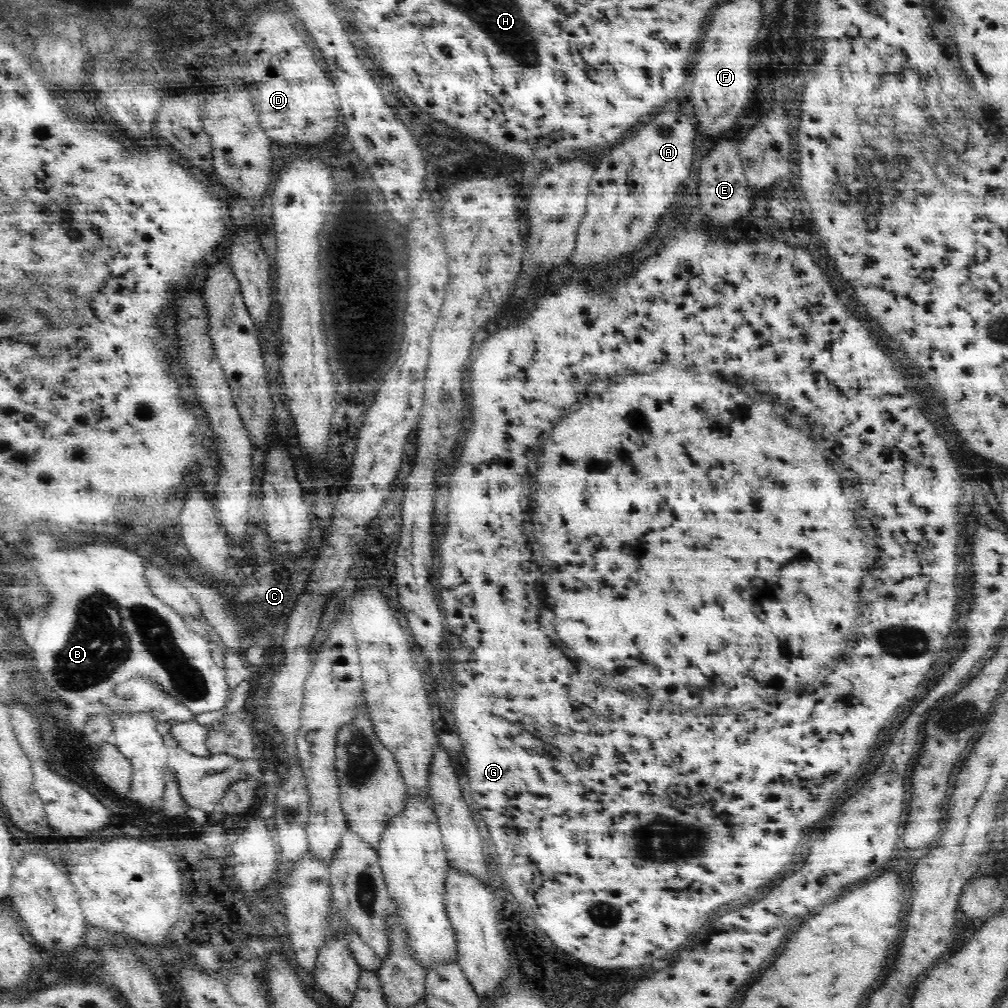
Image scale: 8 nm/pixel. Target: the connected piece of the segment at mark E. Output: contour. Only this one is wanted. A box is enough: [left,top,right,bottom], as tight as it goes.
[698,140,752,226]

